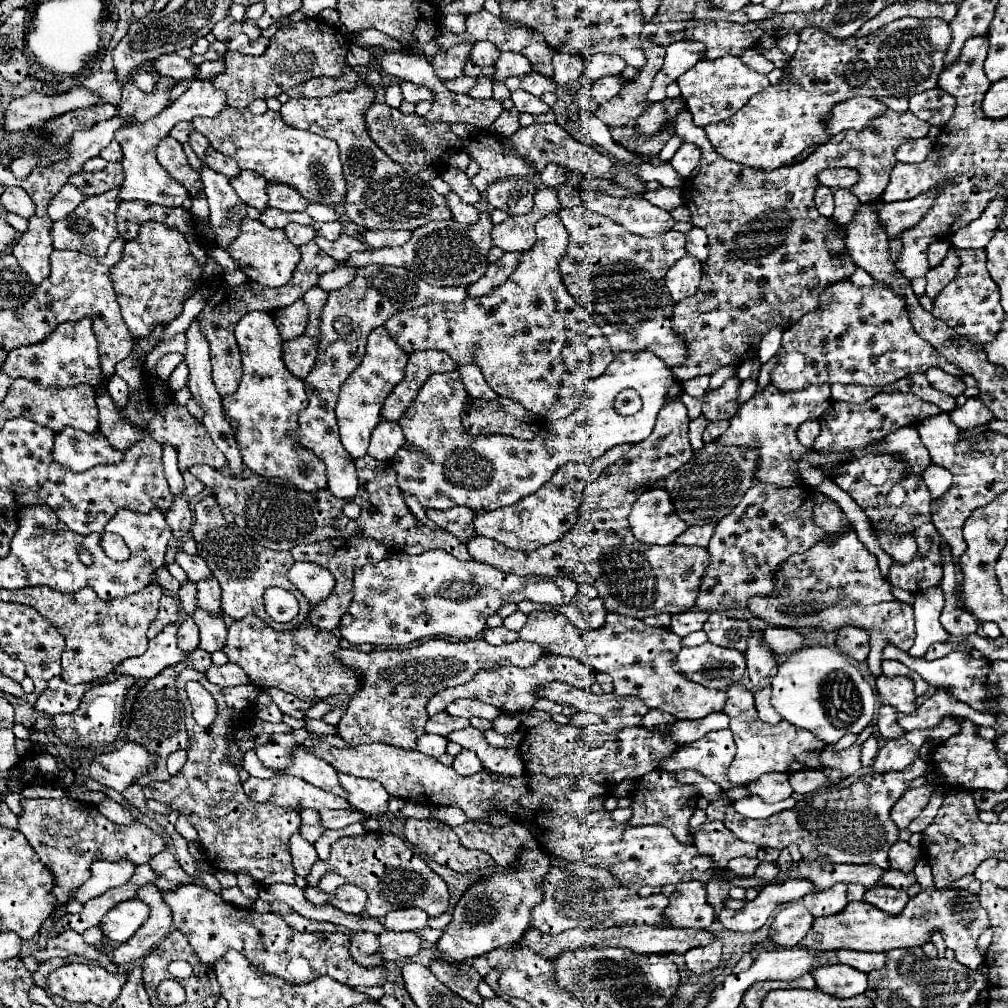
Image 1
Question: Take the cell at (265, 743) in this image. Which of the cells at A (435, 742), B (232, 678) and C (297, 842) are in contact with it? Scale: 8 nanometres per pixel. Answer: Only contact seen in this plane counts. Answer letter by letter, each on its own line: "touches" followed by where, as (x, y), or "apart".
A: apart
B: apart
C: apart

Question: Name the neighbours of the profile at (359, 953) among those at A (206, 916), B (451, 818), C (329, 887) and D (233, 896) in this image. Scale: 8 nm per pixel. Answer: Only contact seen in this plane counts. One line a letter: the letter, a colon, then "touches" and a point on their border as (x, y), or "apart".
A: touches (354, 959)
B: apart
C: apart
D: apart

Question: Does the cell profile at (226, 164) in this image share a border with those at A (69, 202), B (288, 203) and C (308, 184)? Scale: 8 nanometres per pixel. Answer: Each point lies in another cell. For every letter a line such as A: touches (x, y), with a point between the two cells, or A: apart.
A: apart
B: apart
C: touches (226, 155)

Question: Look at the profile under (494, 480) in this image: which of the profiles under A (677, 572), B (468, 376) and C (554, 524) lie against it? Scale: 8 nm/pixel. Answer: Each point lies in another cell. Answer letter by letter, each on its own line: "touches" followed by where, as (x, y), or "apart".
A: touches (654, 426)
B: touches (462, 382)
C: touches (542, 484)

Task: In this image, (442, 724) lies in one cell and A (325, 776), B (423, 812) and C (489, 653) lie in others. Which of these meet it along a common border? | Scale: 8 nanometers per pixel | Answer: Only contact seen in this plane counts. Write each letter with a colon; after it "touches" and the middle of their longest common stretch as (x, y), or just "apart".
A: apart
B: apart
C: touches (424, 725)

